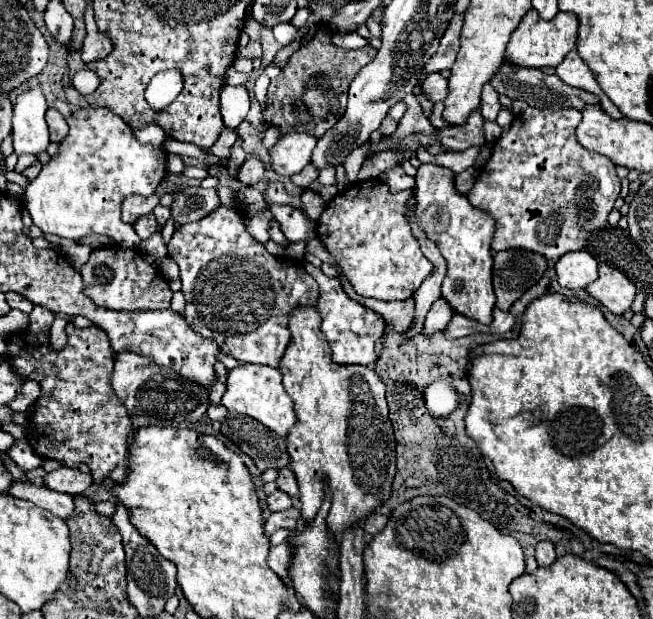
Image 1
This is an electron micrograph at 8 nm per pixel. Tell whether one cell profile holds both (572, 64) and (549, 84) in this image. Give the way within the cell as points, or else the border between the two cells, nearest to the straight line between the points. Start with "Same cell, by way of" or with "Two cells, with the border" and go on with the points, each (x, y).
Two cells, with the border (556, 74), (564, 83), (572, 87), (579, 87), (596, 95), (600, 100), (600, 106)

